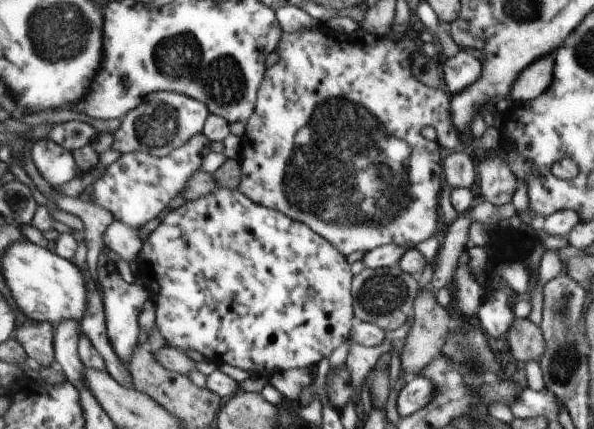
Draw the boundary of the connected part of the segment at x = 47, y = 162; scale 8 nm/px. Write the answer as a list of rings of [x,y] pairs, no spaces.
[[[52,138],[38,139],[31,148],[31,157],[40,175],[52,185],[62,185],[76,176],[77,165],[72,152],[66,151]]]

